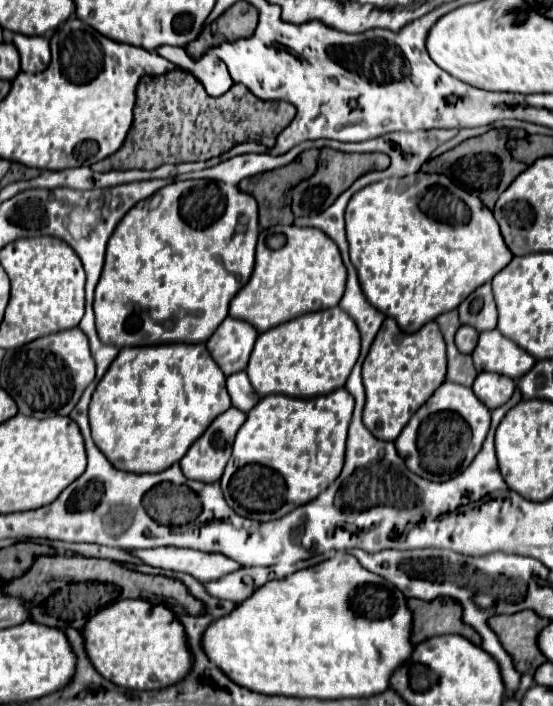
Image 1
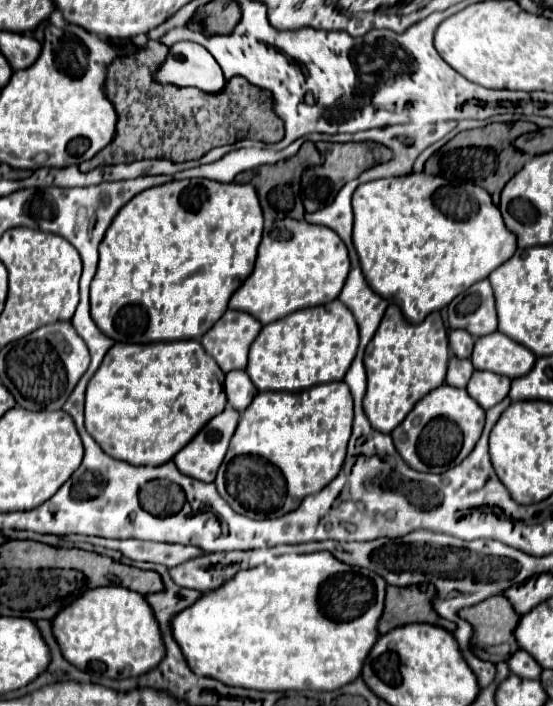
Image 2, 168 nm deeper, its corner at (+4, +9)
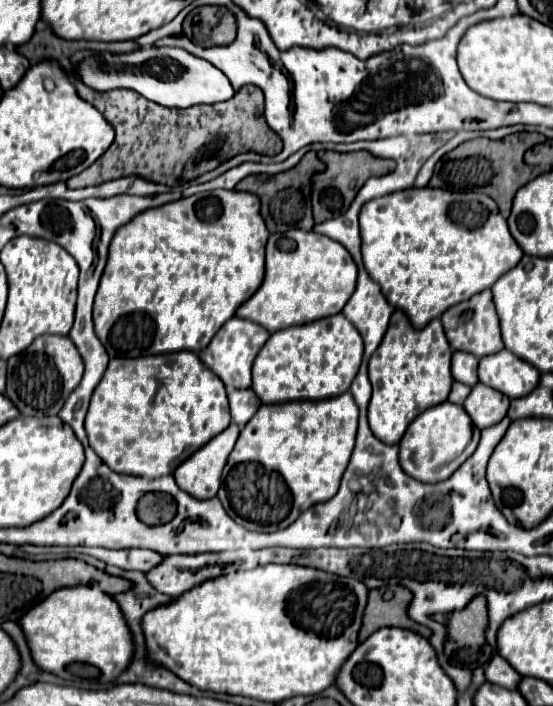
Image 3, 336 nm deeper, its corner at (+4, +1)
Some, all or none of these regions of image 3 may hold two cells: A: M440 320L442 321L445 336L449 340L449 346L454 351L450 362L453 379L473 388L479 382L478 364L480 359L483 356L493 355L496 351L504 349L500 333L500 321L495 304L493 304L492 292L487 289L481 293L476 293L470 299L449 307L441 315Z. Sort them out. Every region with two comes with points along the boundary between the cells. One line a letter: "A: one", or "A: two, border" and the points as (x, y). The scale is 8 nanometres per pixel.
A: two, border (454, 352), (456, 350), (470, 352), (479, 360)

